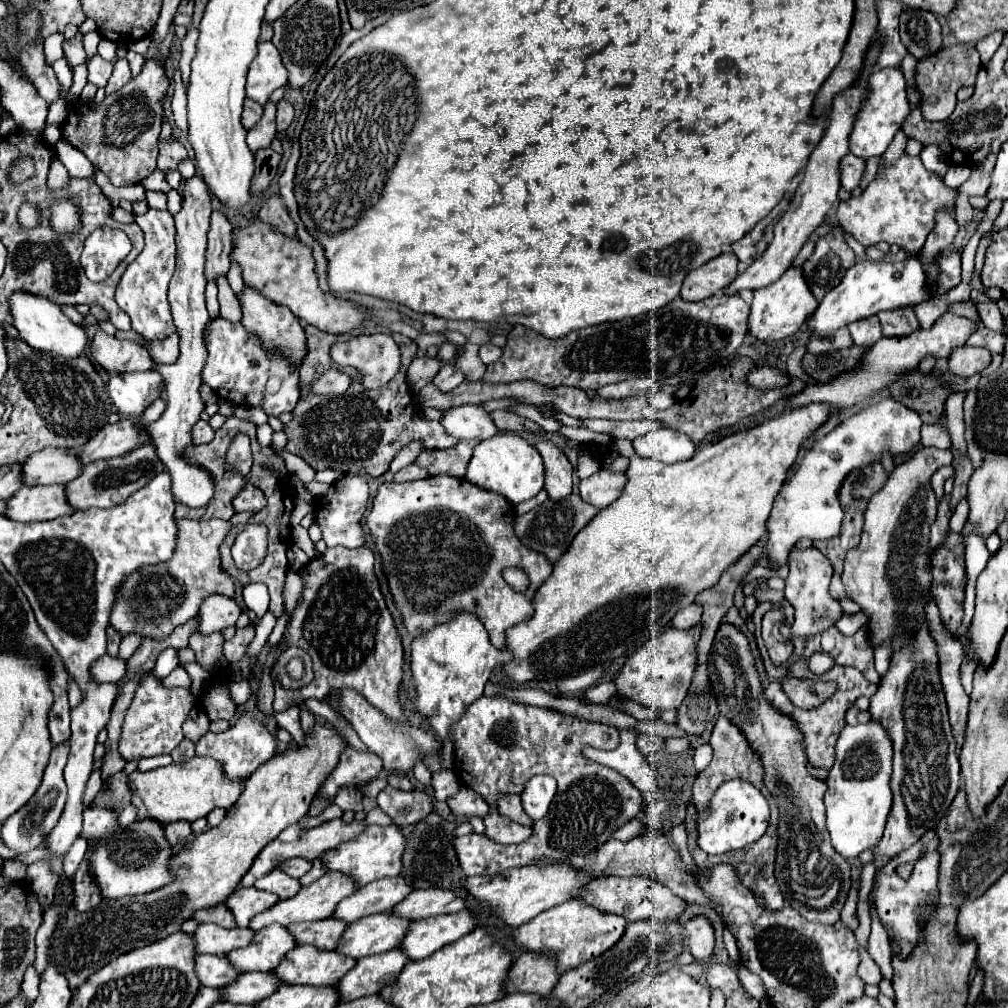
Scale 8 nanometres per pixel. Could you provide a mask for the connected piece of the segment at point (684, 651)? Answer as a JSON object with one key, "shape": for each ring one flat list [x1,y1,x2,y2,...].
{"shape":[[700,625,680,631,666,629,660,635,650,637,642,647,638,647,624,663,622,671,616,675,614,683,622,699,632,699,648,709,676,709,688,693,692,675,696,669,696,643,700,637]]}

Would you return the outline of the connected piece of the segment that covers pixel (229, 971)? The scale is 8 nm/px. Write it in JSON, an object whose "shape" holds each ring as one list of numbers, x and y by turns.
{"shape":[[198,955,194,959,194,969,204,987,224,987,238,975,224,955]]}

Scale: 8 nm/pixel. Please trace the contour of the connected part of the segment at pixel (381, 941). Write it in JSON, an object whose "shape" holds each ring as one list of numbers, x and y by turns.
{"shape":[[390,913,364,917,346,927,336,951,354,959,390,951,400,945,400,939,404,939,408,925,408,919,400,919]]}

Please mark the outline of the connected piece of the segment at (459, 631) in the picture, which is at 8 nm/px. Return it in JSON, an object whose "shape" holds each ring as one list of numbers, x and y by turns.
{"shape":[[458,613,450,623,438,625,412,641,410,671,416,689,414,707,422,717,428,719,430,729,440,737,444,751,443,766,446,769,454,763,454,743,450,739,450,727,458,723,472,701,482,697,492,669,510,660,511,654,498,651,490,643,480,619,470,613]]}

